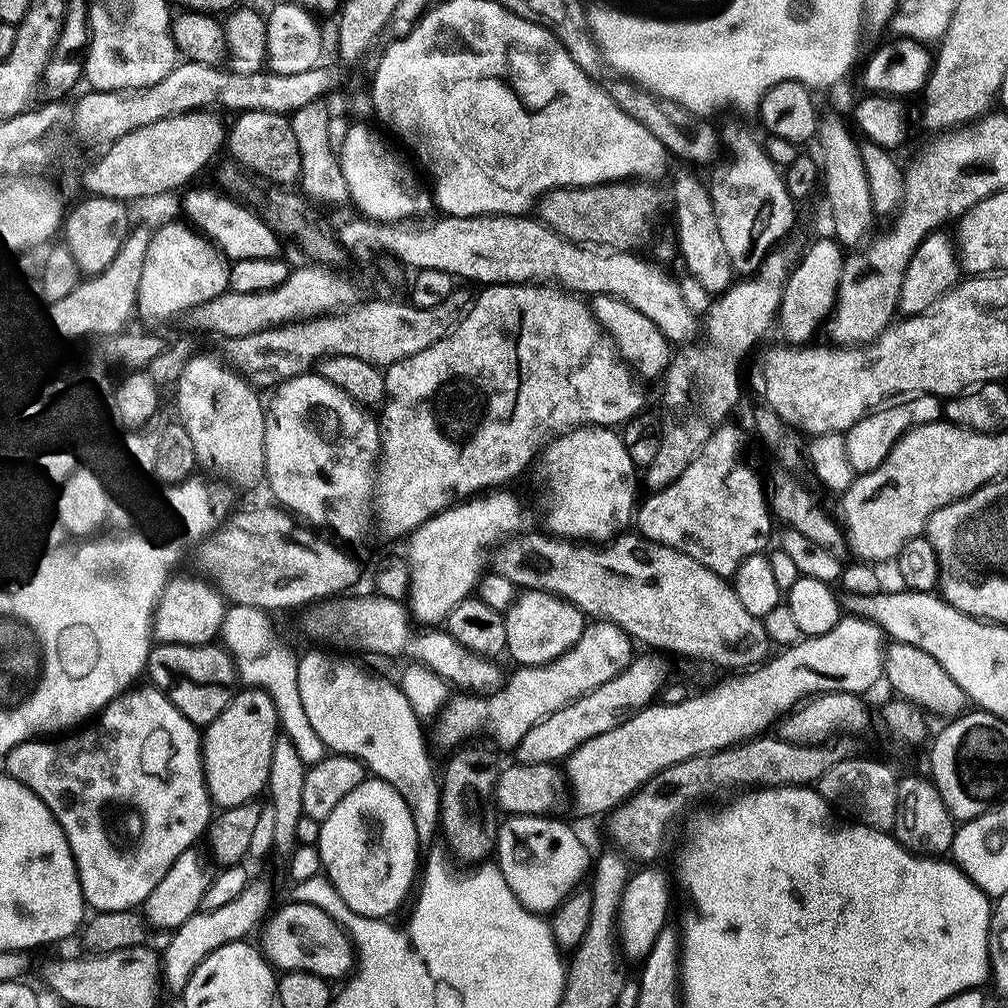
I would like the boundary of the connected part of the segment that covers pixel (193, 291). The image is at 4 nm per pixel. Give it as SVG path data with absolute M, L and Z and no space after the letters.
M174 222L156 230L149 248L139 307L153 308L160 320L187 315L231 289L233 265L230 258L203 233L184 224Z

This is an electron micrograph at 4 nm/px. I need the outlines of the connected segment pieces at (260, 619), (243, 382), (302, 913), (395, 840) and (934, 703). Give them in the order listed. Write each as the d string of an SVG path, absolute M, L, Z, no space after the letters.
M233 605L229 609L227 619L224 620L220 638L225 648L235 658L237 675L241 683L245 687L254 690L267 690L274 698L276 708L279 710L281 729L294 742L295 750L298 751L299 758L305 764L305 767L309 768L327 759L328 749L320 736L316 734L316 730L312 727L302 703L298 683L299 657L297 655L294 656L291 650L278 640L274 634L274 626L271 620L273 620L271 615L262 611L260 608Z
M201 357L176 385L184 427L193 439L199 462L224 474L237 489L256 488L267 479L270 422L256 386L225 361Z
M291 903L277 916L275 913L263 929L265 932L262 951L268 957L269 964L281 973L309 972L318 974L329 982L347 981L358 964L358 952L351 936L344 931L338 921L330 918L330 914L326 914L326 910L313 904Z
M365 779L358 790L338 802L338 810L322 823L318 849L326 878L342 894L342 902L359 916L392 918L417 887L422 847L414 820L406 802L384 780Z
M893 643L884 657L886 684L896 691L899 699L923 710L929 717L941 716L941 721L951 722L969 711L970 701L958 683L924 650L912 645Z

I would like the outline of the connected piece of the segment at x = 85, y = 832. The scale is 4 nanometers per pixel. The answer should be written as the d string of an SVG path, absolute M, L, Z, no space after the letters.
M151 686L125 692L100 713L95 723L73 731L67 738L26 741L10 750L2 768L42 798L62 826L76 859L85 905L93 913L131 912L143 906L158 890L158 882L170 874L170 866L205 839L214 819L212 796L204 777L201 729Z

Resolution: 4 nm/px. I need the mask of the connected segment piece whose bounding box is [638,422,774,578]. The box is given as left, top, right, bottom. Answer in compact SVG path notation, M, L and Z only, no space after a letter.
M729 422L719 428L704 448L704 455L696 459L694 466L690 466L690 470L686 470L686 474L682 474L678 482L674 482L663 492L649 495L649 500L645 504L643 501L638 508L639 535L656 544L678 550L694 558L694 562L702 562L706 570L714 570L714 574L725 578L735 577L746 558L769 551L768 543L772 540L772 524L774 525L774 513L766 488L764 492L755 470L740 457L744 452L744 432L735 428L734 424Z

